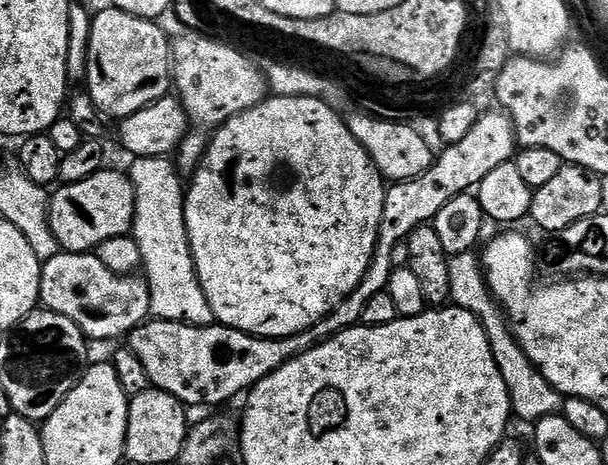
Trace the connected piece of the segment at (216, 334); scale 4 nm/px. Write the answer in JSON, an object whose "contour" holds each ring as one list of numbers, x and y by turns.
{"contour":[[495,112,485,117,484,114,477,116,474,127,470,127,470,135,451,142,441,153,439,150,432,166,422,175,387,186,382,223,370,267,360,286,345,301,338,303,328,317,293,337,252,337,219,323,189,325,186,321,149,319,126,338,127,348,132,349,146,367,149,382,155,388,174,395,186,407,224,405,239,393,240,396,247,394,249,389,266,379,266,375,278,371,278,367,290,359,300,357,334,335,361,324,362,311,366,311,370,299,388,288,395,245,407,242,408,236,418,226,435,222,438,211,442,211,450,199,475,190,490,171,515,158,518,152,516,125,507,113]]}

